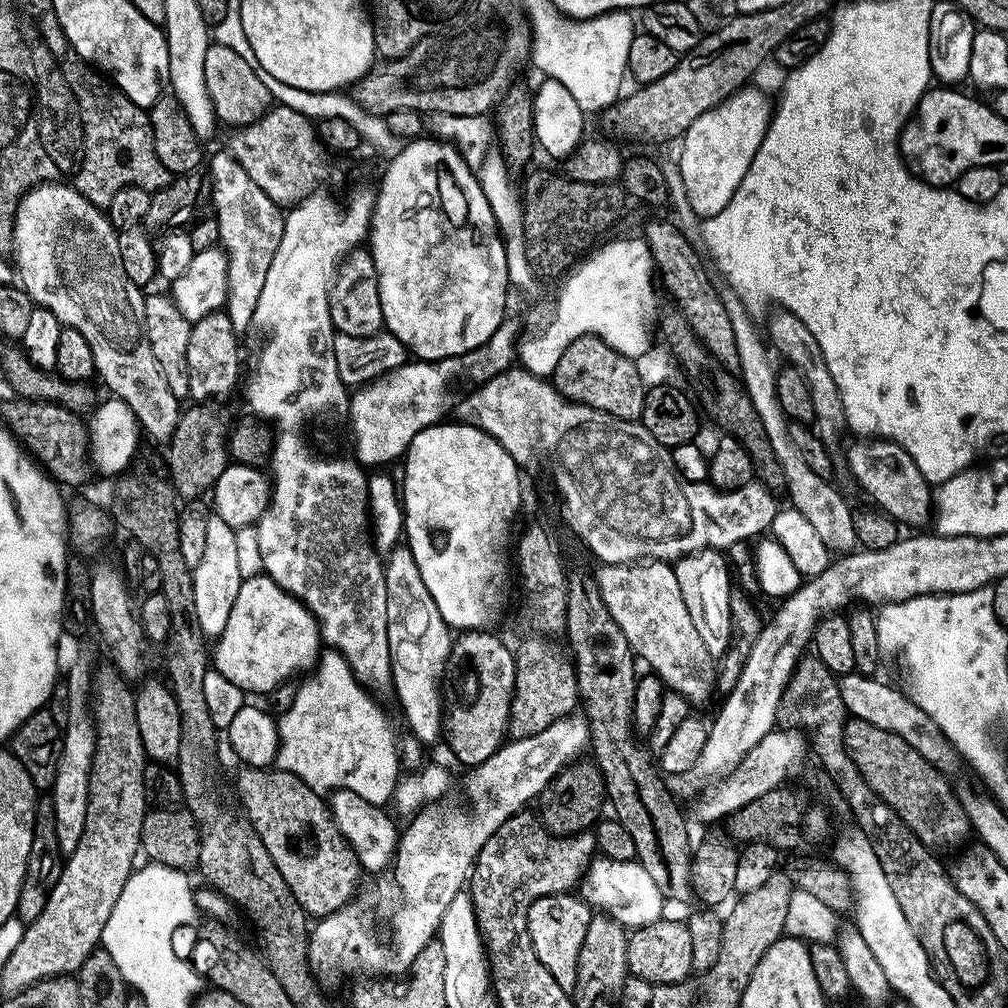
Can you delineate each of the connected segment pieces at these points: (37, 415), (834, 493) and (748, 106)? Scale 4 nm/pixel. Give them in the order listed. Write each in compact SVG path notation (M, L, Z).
M12 398L4 408L2 420L12 429L12 435L24 445L32 459L57 484L69 484L76 488L94 476L94 465L88 447L89 425L81 413L71 412L50 402Z
M725 289L721 293L723 305L726 306L726 314L730 317L730 324L734 331L734 342L738 349L738 376L747 390L747 396L754 405L754 410L758 410L758 418L762 418L762 426L766 430L766 438L770 438L770 447L774 449L774 455L778 457L778 462L782 466L784 475L784 488L790 499L791 507L802 514L802 518L810 521L810 526L814 526L814 531L818 533L818 538L826 542L829 553L847 554L857 547L856 535L854 534L854 522L852 514L853 505L848 505L844 501L839 490L835 488L835 483L818 478L814 470L806 466L806 462L798 454L794 442L790 442L789 419L785 416L782 406L778 406L776 388L776 368L768 356L769 347L762 339L761 333L752 322L749 309L741 302L732 289Z
M752 87L741 88L718 107L706 110L702 118L694 118L679 141L678 163L686 196L701 218L718 214L718 210L734 198L734 190L738 190L742 178L746 178L746 170L750 170L750 162L754 162L754 154L758 154L758 146L762 146L774 104L771 99L768 101L766 93Z

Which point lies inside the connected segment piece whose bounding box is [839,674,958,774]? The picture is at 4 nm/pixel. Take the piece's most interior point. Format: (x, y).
(882, 706)

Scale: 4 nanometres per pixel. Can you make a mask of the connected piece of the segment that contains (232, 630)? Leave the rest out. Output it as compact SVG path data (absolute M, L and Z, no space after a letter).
M266 575L241 579L230 622L214 644L214 668L245 694L271 694L295 668L311 669L322 653L322 637L308 607Z

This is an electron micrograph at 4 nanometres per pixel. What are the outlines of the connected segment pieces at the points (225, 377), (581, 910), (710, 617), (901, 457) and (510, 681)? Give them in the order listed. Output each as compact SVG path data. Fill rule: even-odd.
M227 311L211 312L206 318L192 324L190 346L186 346L186 366L188 367L188 396L196 402L220 402L236 388L240 376L240 340L232 329Z
M563 892L538 898L528 911L528 933L534 954L538 962L542 962L542 966L546 966L550 974L554 974L554 982L558 982L558 986L562 986L562 990L569 994L575 993L576 990L578 950L582 950L582 942L586 939L586 926L590 926L593 915L593 909L579 895Z
M703 548L701 552L683 556L674 564L678 590L682 590L682 602L686 602L686 610L690 610L690 618L694 621L694 630L698 630L706 650L710 650L714 658L719 658L730 642L730 598L734 585L728 577L728 564L724 556L723 551Z
M856 438L848 448L848 470L857 486L872 499L869 501L887 516L893 516L897 524L909 524L912 527L909 529L920 530L927 520L929 523L934 512L933 489L922 470L918 470L914 458L910 458L910 454L893 440Z
M491 631L466 632L455 637L450 657L450 680L446 688L446 719L444 732L448 736L448 748L467 766L486 762L505 743L508 736L508 719L514 694L516 658L511 647L507 648Z

